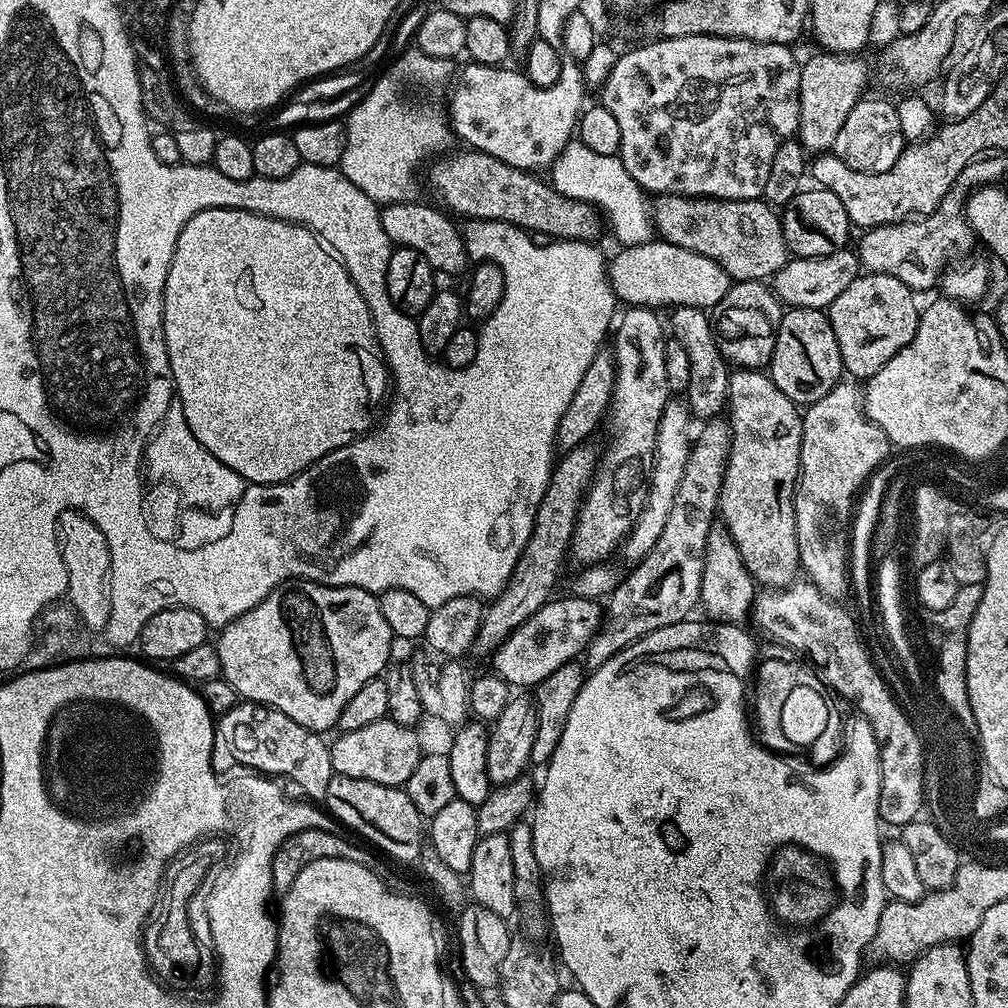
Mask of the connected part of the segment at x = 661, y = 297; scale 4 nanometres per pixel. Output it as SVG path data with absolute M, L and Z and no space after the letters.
M654 238L646 243L640 243L640 245L625 246L614 258L611 257L608 266L608 280L611 282L612 289L615 290L617 299L621 303L631 307L643 307L650 308L653 310L660 309L660 306L666 306L665 308L680 307L682 305L690 306L691 308L703 308L705 310L710 310L714 305L722 300L725 297L726 293L729 291L732 285L732 279L725 272L725 268L720 266L718 262L714 262L712 258L707 258L702 254L695 254L692 250L685 250L680 246L674 246L673 243L666 243L659 238Z

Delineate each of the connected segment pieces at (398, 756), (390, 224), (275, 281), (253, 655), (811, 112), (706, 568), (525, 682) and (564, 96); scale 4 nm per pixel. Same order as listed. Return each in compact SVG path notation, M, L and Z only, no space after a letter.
M385 718L362 726L362 730L340 732L337 740L331 741L332 771L346 778L362 778L366 782L378 782L382 786L399 788L414 774L421 758L417 729L397 720Z
M409 198L401 204L386 204L380 208L382 230L386 230L393 245L418 250L418 254L422 254L422 258L426 258L426 262L430 262L430 266L437 273L449 272L450 275L456 276L464 267L467 269L470 259L464 248L463 235L458 228L456 232L457 221L439 207L431 208L428 204L415 204L414 201L415 199Z
M237 208L202 210L182 226L164 287L164 341L170 358L172 381L176 383L175 399L180 400L186 423L194 437L219 462L237 472L249 485L281 484L309 468L318 458L354 442L373 427L372 412L380 404L384 391L390 388L390 373L380 352L370 306L352 281L343 264L308 227L275 220L257 212Z
M299 578L285 580L283 584L270 590L270 594L266 594L266 598L262 598L262 602L258 602L258 606L246 610L246 614L242 614L238 618L234 618L234 622L223 625L219 632L220 637L215 637L214 643L218 650L220 670L223 679L228 680L230 686L234 686L237 694L245 701L264 704L267 708L277 708L282 714L294 718L294 722L306 726L312 732L321 734L327 733L327 728L335 729L342 710L346 710L346 702L350 702L350 698L354 698L354 694L358 694L358 690L362 690L362 686L366 686L366 682L377 679L389 667L388 659L392 656L392 644L394 645L390 626L386 626L386 618L382 618L379 599L373 593L350 586L315 584L313 580Z
M817 51L817 56L806 59L800 66L800 130L798 139L801 148L808 154L824 154L834 146L834 138L838 138L838 130L842 130L842 122L846 122L846 114L854 110L854 106L865 95L864 87L868 84L868 64L860 54L837 54L835 52Z
M713 522L709 528L708 541L705 544L705 554L704 554L704 565L702 566L702 578L701 578L701 594L699 607L704 608L703 615L705 617L711 618L713 621L722 623L722 624L738 624L743 625L745 623L744 619L749 619L750 613L753 611L754 605L756 603L756 597L758 595L758 585L755 580L753 580L752 575L746 570L746 566L742 562L742 554L738 554L738 546L734 542L734 538L728 532L728 527L723 524L723 522Z
M565 594L561 600L553 598L530 618L526 618L526 622L522 622L522 626L511 632L491 653L491 671L502 677L513 689L535 689L537 684L550 678L558 666L573 663L587 649L594 634L600 629L601 619L602 608L597 601L571 594Z
M562 55L562 74L558 74L558 82L554 82L554 86L500 96L498 81L480 80L481 65L475 62L465 65L461 72L459 69L451 85L452 97L446 107L453 133L459 139L461 136L469 149L490 154L515 168L551 169L563 148L573 139L586 104L583 67L574 58Z

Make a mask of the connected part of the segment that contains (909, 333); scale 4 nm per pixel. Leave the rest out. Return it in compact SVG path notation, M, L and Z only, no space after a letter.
M865 271L850 282L850 286L834 298L826 309L828 321L838 338L844 372L867 378L873 376L902 346L909 344L920 325L921 309L916 308L913 289L907 288L890 274Z

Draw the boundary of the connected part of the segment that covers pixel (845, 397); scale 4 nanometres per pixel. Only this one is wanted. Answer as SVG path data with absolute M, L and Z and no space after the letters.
M841 382L828 391L818 402L809 405L803 413L803 436L800 443L800 478L796 482L796 497L794 498L794 514L796 515L796 537L798 538L798 554L800 555L800 567L803 575L811 580L812 584L822 590L831 600L839 601L840 596L849 595L850 592L850 565L848 566L848 556L850 557L850 529L852 527L852 517L856 511L856 502L862 491L862 487L867 483L868 478L883 464L892 452L892 443L886 433L878 427L871 419L864 415L863 399L861 389L857 386L848 386L846 382Z

